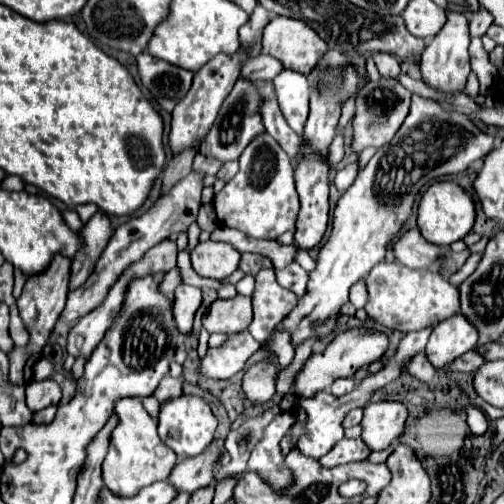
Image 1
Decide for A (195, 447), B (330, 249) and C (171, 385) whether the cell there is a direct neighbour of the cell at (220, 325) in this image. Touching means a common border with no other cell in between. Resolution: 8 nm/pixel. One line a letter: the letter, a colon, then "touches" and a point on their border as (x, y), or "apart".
A: apart
B: apart
C: apart

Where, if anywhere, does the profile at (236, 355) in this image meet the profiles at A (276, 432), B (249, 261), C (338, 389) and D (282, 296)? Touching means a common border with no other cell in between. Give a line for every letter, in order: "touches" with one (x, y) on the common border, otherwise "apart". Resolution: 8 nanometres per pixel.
A: apart
B: apart
C: apart
D: touches (253, 337)

